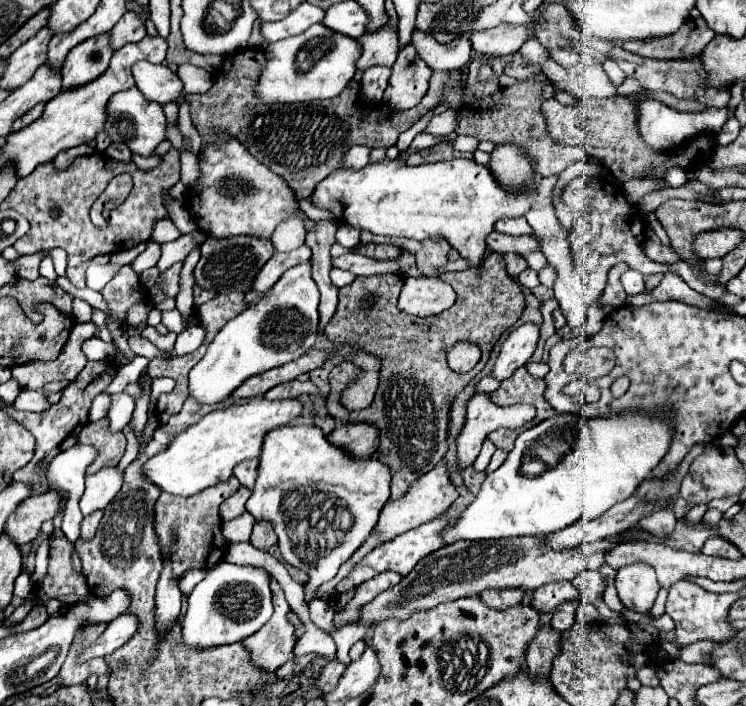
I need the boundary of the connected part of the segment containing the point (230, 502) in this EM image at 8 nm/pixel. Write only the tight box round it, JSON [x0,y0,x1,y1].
[220,487,250,521]

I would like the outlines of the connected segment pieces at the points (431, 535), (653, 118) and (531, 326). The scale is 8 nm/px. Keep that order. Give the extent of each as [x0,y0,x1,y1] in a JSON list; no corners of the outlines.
[[336,515,450,595],[618,77,728,151],[490,323,540,381]]

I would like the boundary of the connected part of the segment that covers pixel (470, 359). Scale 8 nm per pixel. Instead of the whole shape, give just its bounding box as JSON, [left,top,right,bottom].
[447,341,481,373]

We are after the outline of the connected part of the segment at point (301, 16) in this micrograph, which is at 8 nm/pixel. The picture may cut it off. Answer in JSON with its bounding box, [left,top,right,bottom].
[262,7,324,43]

